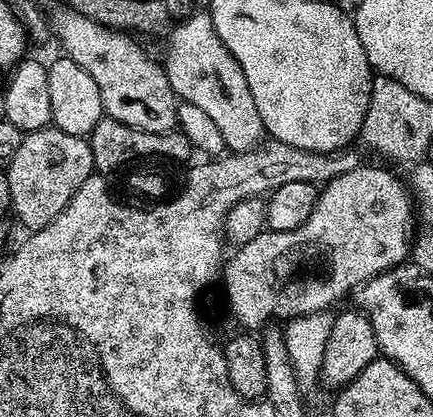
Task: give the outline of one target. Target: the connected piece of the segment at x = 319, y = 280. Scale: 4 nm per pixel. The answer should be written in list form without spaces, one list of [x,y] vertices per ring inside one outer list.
[[[361,164],[356,166],[350,172],[344,172],[342,176],[338,176],[334,180],[324,183],[322,189],[317,193],[316,203],[310,212],[310,216],[306,220],[306,224],[302,224],[293,230],[286,232],[278,232],[277,230],[265,229],[264,233],[254,236],[254,240],[243,243],[239,247],[240,250],[232,259],[225,261],[222,266],[222,282],[224,278],[224,294],[228,297],[228,310],[241,322],[241,327],[256,328],[262,322],[268,322],[271,318],[284,318],[283,320],[291,320],[301,318],[307,314],[318,314],[321,312],[331,311],[335,302],[340,302],[344,297],[351,295],[360,289],[365,282],[369,282],[372,278],[378,277],[379,274],[385,274],[386,271],[394,269],[401,265],[409,257],[414,241],[414,226],[412,230],[412,218],[414,222],[414,199],[410,193],[409,187],[400,183],[400,178],[396,174],[391,174],[388,170],[383,170],[380,166],[367,166]]]

